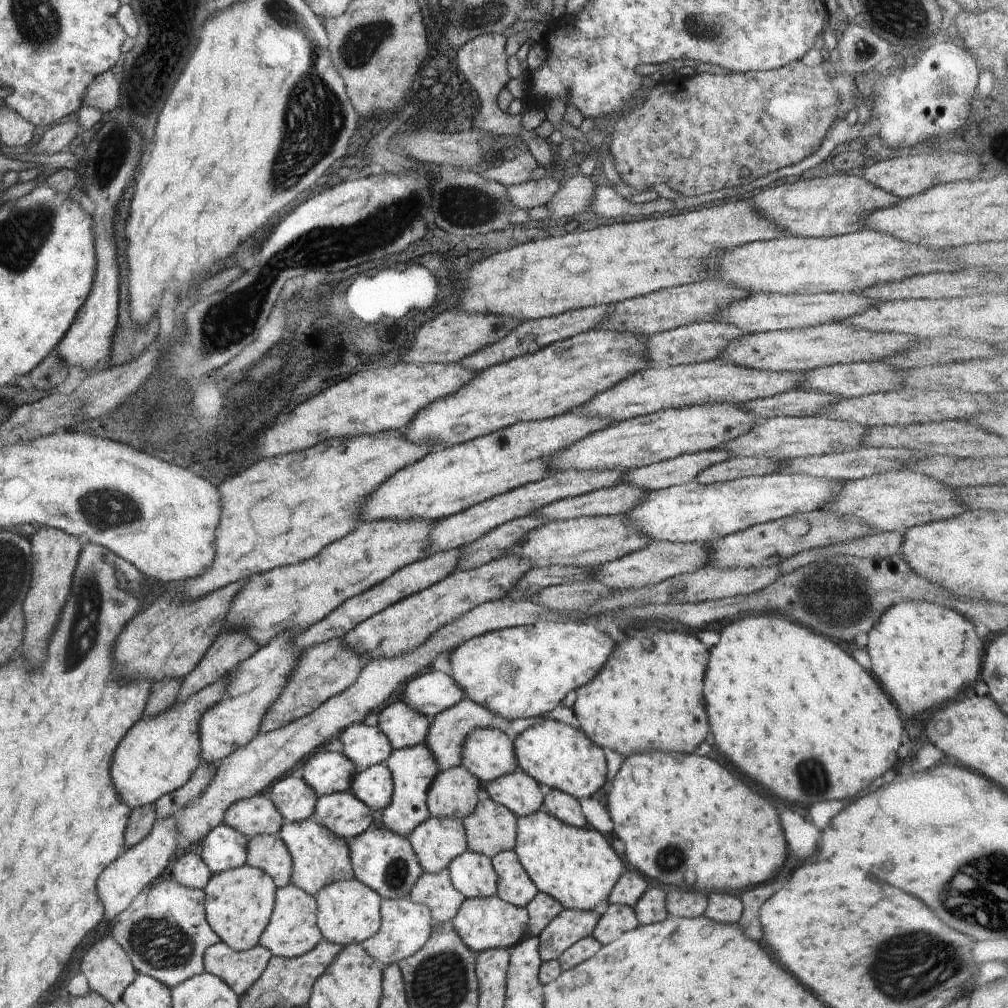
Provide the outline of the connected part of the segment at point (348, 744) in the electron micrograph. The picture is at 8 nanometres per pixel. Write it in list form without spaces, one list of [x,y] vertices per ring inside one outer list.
[[[350,725],[341,732],[339,739],[344,746],[344,756],[352,760],[357,773],[384,763],[393,751],[386,734],[382,734],[378,725]]]

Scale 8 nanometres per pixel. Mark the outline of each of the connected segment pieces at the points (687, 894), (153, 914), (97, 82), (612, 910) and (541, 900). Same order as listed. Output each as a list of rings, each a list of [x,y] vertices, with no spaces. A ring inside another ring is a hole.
[[[670,890],[666,897],[667,912],[676,918],[702,916],[707,906],[707,894],[702,891]]]
[[[167,878],[150,888],[144,906],[128,909],[117,917],[111,936],[124,949],[138,974],[154,977],[154,980],[159,980],[173,989],[191,976],[204,972],[203,958],[206,948],[221,941],[206,920],[205,902],[205,889],[188,888]]]
[[[114,72],[99,75],[86,90],[82,107],[90,106],[103,113],[110,112],[120,104],[120,84]]]
[[[608,903],[592,935],[601,945],[606,945],[638,925],[633,907]]]
[[[539,892],[530,900],[526,910],[529,914],[528,928],[526,928],[527,937],[539,936],[539,934],[563,911],[563,906],[554,900],[552,896]]]

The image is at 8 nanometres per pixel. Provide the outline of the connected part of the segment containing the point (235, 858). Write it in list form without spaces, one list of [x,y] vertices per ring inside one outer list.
[[[220,823],[202,839],[200,856],[210,872],[236,869],[246,863],[246,846],[249,838],[234,828]]]

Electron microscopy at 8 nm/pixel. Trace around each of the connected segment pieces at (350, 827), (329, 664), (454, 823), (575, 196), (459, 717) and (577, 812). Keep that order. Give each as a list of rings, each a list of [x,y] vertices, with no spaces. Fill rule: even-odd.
[[[346,791],[320,796],[311,818],[350,841],[373,827],[372,813],[352,791]]]
[[[343,637],[332,638],[328,642],[306,648],[298,658],[282,694],[264,714],[259,732],[268,733],[278,730],[286,724],[310,714],[323,702],[346,690],[360,676],[360,672],[366,668],[366,664],[369,662],[370,660],[366,656],[362,656],[354,648],[350,648],[350,644],[346,644]]]
[[[428,817],[409,834],[409,841],[424,872],[434,874],[448,869],[449,864],[468,849],[464,823],[455,818]]]
[[[586,175],[570,177],[570,180],[563,182],[554,198],[546,204],[550,218],[566,218],[590,209],[594,190],[596,184],[590,177]]]
[[[464,697],[462,700],[459,700],[458,704],[454,704],[448,710],[433,717],[430,728],[428,728],[425,743],[430,748],[432,756],[436,758],[438,770],[445,771],[461,765],[462,744],[464,744],[464,740],[466,740],[466,736],[470,732],[473,732],[476,728],[498,729],[504,732],[504,730],[508,730],[508,726],[510,726],[510,720],[496,716],[488,708],[484,708],[484,706],[480,706],[480,704],[476,704],[476,702],[472,702],[472,700]]]
[[[542,786],[541,791],[544,793],[543,808],[550,816],[576,828],[589,825],[582,812],[580,801],[574,796],[546,786]]]

